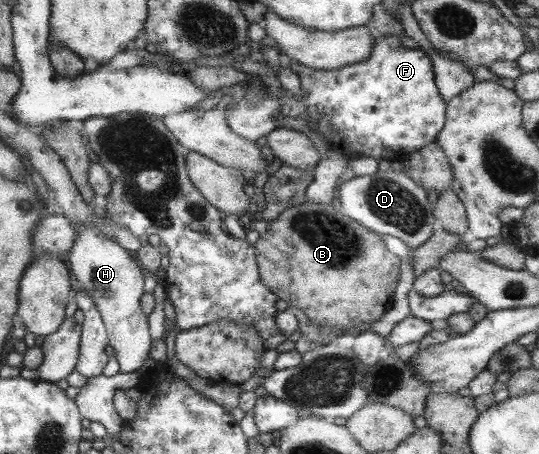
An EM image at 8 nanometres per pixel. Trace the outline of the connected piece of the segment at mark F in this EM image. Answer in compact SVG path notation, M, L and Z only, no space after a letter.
M374 35L372 52L366 60L350 66L342 66L338 70L314 70L314 68L302 67L296 61L292 62L290 70L295 70L299 77L302 96L295 100L293 94L282 88L278 97L271 98L261 82L259 89L261 101L253 103L246 99L252 85L244 84L242 98L236 104L230 100L224 110L224 120L232 132L252 142L278 128L280 125L277 121L280 117L301 118L317 136L321 134L327 138L331 150L340 151L346 158L354 157L356 154L356 156L390 161L404 158L430 145L430 142L435 142L437 134L444 128L446 102L440 97L434 85L429 55L420 48L403 47L397 35Z

